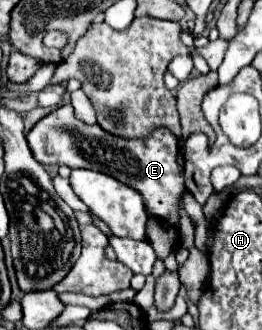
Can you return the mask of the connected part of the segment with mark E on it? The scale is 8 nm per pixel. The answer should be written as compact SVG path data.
M62 105L40 119L28 133L28 145L34 159L42 165L68 165L108 173L118 181L142 193L146 209L170 225L180 225L180 197L184 193L184 175L176 161L178 139L168 129L154 131L146 141L122 139L106 133L100 125L86 125L74 117L72 105Z

